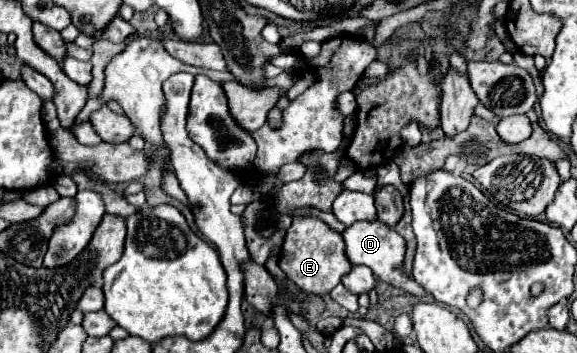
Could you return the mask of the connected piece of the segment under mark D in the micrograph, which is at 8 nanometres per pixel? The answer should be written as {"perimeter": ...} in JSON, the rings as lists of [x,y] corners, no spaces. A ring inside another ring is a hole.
{"perimeter":[[[371,221],[371,223],[353,223],[351,227],[347,227],[343,231],[343,239],[347,245],[347,257],[353,265],[367,265],[373,269],[375,277],[399,287],[411,295],[423,297],[427,291],[415,281],[411,279],[405,271],[403,271],[403,259],[405,259],[405,239],[391,227],[387,227],[383,221]]]}

